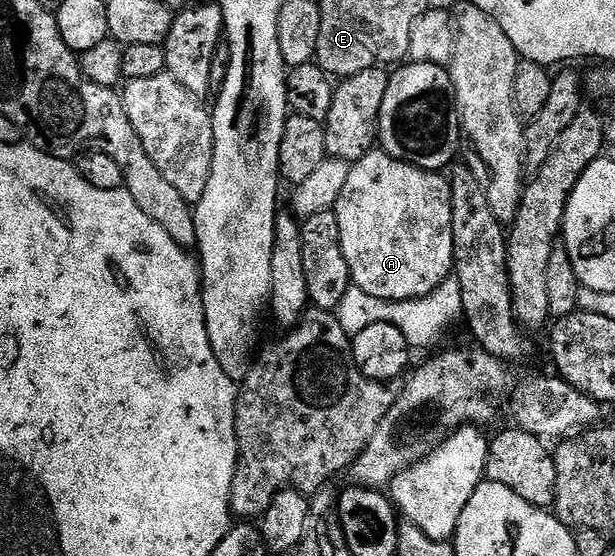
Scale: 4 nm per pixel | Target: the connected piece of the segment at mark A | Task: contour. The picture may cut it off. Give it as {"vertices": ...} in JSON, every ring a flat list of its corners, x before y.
{"vertices":[[372,148,370,153,365,154,360,161,351,165,349,179,345,179,345,188,342,189,333,212,339,228,341,251,345,255,345,263,351,272,354,288,365,291,382,301,416,301,419,297,432,293,446,277,452,276,455,264,455,252,453,251,453,203,451,202,451,185,442,172,418,169,416,165,399,161,396,157,391,157,389,154,384,153,382,148]]}

